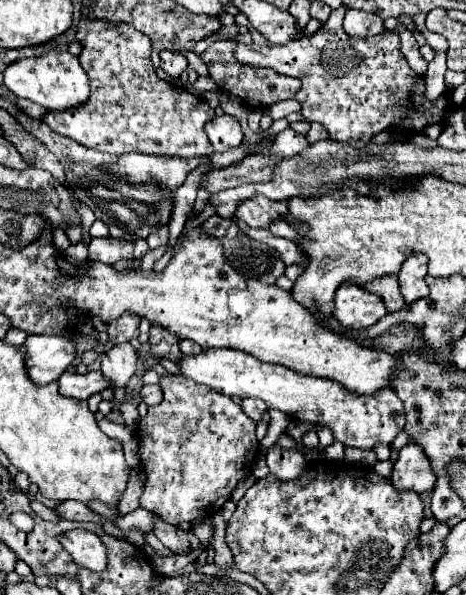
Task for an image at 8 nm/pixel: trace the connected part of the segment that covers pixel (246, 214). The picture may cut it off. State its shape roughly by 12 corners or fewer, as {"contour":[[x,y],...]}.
{"contour":[[263,195],[243,201],[235,217],[249,227],[267,229],[273,219],[283,219],[287,201]]}

